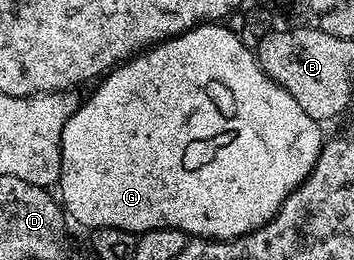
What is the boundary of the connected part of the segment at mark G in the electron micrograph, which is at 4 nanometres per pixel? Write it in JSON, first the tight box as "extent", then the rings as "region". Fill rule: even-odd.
{"extent":[57,22,323,240],"region":[[[222,22],[198,24],[187,32],[181,32],[170,40],[164,40],[161,44],[155,44],[137,53],[133,58],[105,73],[101,81],[103,84],[87,100],[83,99],[77,110],[68,118],[62,135],[62,177],[58,179],[57,187],[62,188],[60,200],[65,211],[71,217],[78,216],[83,229],[116,226],[120,230],[141,234],[157,228],[175,228],[190,238],[234,240],[267,224],[278,213],[288,194],[295,192],[312,174],[318,155],[322,153],[323,125],[304,114],[300,102],[296,102],[296,98],[292,98],[288,90],[268,78],[266,71],[258,65],[257,55],[252,51],[251,45],[249,48],[232,29],[225,28],[224,25]]]}

